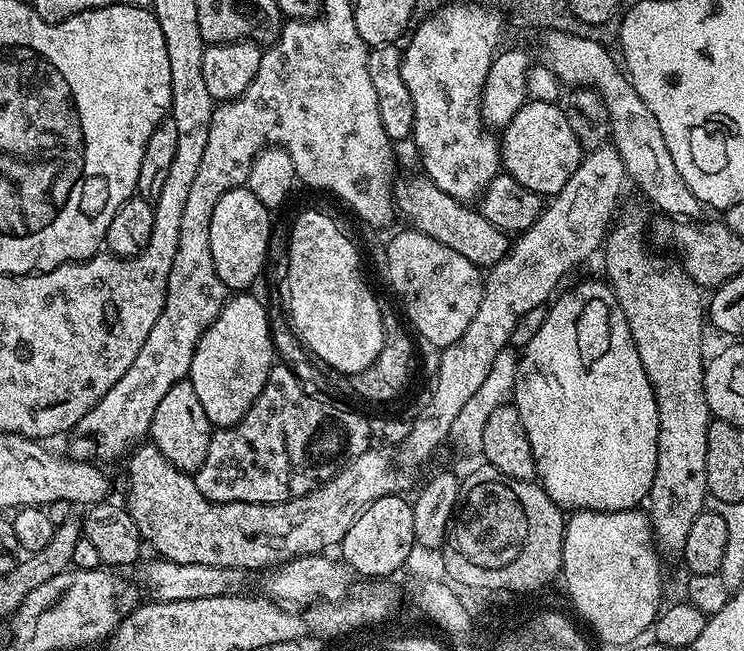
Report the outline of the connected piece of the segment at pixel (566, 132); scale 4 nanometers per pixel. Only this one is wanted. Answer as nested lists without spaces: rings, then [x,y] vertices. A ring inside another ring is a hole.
[[[529,99],[510,118],[510,122],[502,129],[500,141],[500,163],[503,171],[509,176],[513,176],[519,184],[526,186],[526,190],[537,192],[542,198],[551,198],[570,182],[574,170],[578,170],[582,159],[582,149],[578,138],[574,138],[574,130],[570,130],[568,113],[556,102],[542,102],[541,100]]]

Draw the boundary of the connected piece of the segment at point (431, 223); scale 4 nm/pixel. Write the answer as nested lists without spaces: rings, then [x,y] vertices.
[[[423,174],[404,176],[401,180],[399,177],[395,181],[394,208],[412,223],[409,225],[415,231],[434,238],[434,242],[442,242],[442,246],[450,246],[450,250],[458,250],[462,258],[470,258],[481,270],[494,267],[510,247],[509,233],[491,224],[480,211],[438,190],[438,186]]]

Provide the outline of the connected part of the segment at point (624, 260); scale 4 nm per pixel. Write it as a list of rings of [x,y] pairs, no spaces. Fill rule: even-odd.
[[[624,216],[611,225],[602,245],[606,283],[612,289],[616,300],[626,314],[638,358],[650,378],[654,398],[658,406],[658,466],[654,470],[654,482],[648,491],[646,515],[652,524],[652,535],[656,547],[661,553],[679,553],[683,549],[686,537],[690,535],[690,526],[694,518],[705,511],[704,500],[709,499],[706,482],[706,442],[708,428],[713,422],[712,411],[706,406],[704,393],[704,324],[706,328],[706,304],[700,296],[702,289],[686,274],[679,259],[667,260],[648,249],[644,241],[644,220],[640,216]]]

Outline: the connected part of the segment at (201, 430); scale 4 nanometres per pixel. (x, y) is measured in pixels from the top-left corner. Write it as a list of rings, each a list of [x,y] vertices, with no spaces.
[[[185,378],[170,386],[162,402],[158,402],[158,410],[154,410],[152,419],[150,440],[175,468],[195,474],[202,462],[206,462],[213,431],[214,426],[210,418],[206,418],[206,410],[202,410],[202,402],[198,402],[198,394],[194,394],[191,380]]]

